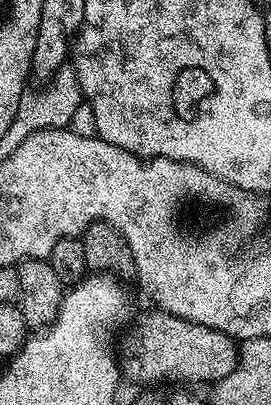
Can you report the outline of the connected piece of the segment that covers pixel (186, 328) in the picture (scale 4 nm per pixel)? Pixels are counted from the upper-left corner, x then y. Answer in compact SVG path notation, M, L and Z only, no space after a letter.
M162 310L150 311L140 316L138 313L118 341L117 359L126 379L128 376L143 384L139 386L155 386L158 380L180 380L183 386L211 386L216 380L233 372L239 361L239 344L235 337L226 336L221 330L213 330L197 322L182 320Z

